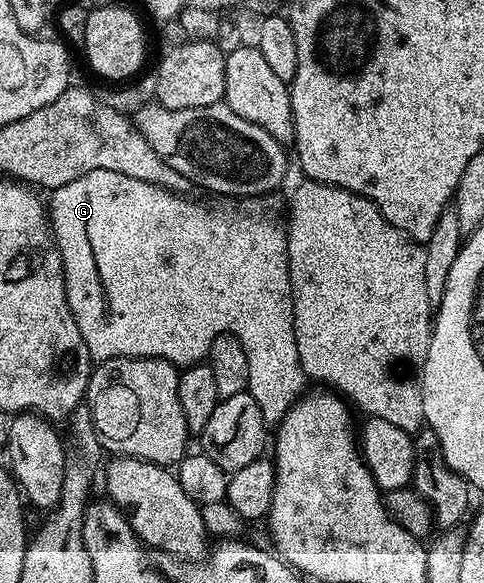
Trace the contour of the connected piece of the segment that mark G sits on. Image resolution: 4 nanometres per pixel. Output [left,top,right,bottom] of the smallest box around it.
[48,169,308,425]

